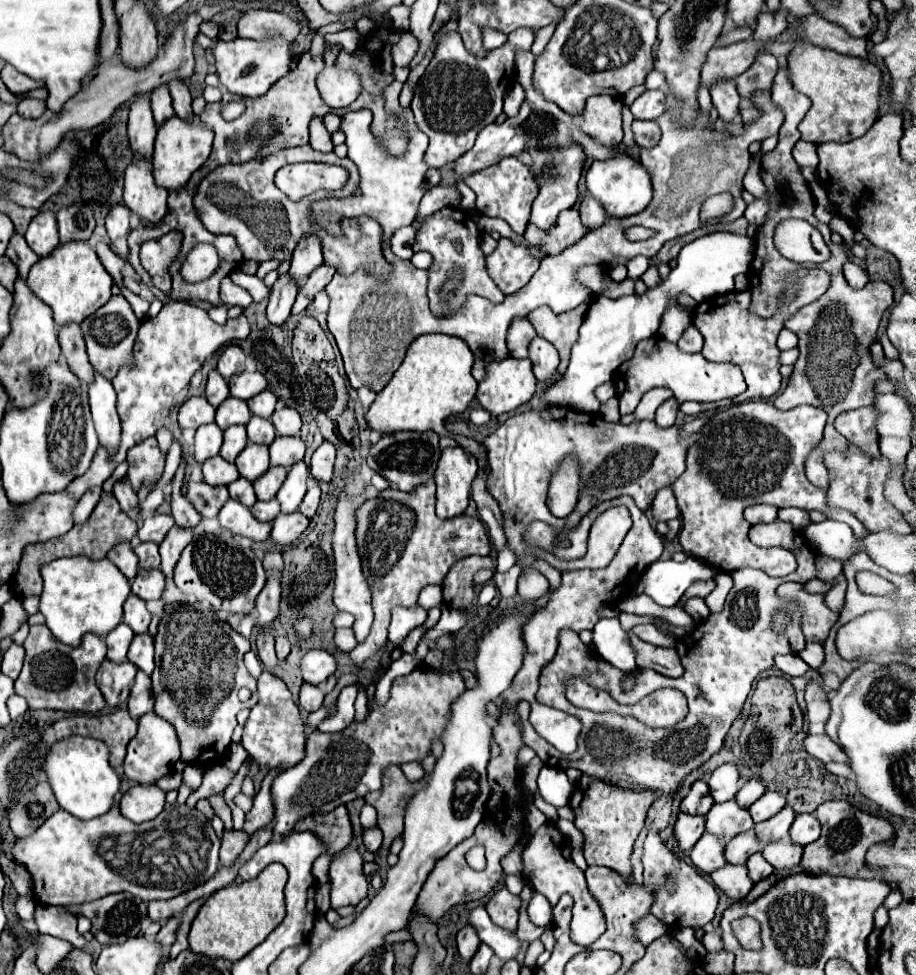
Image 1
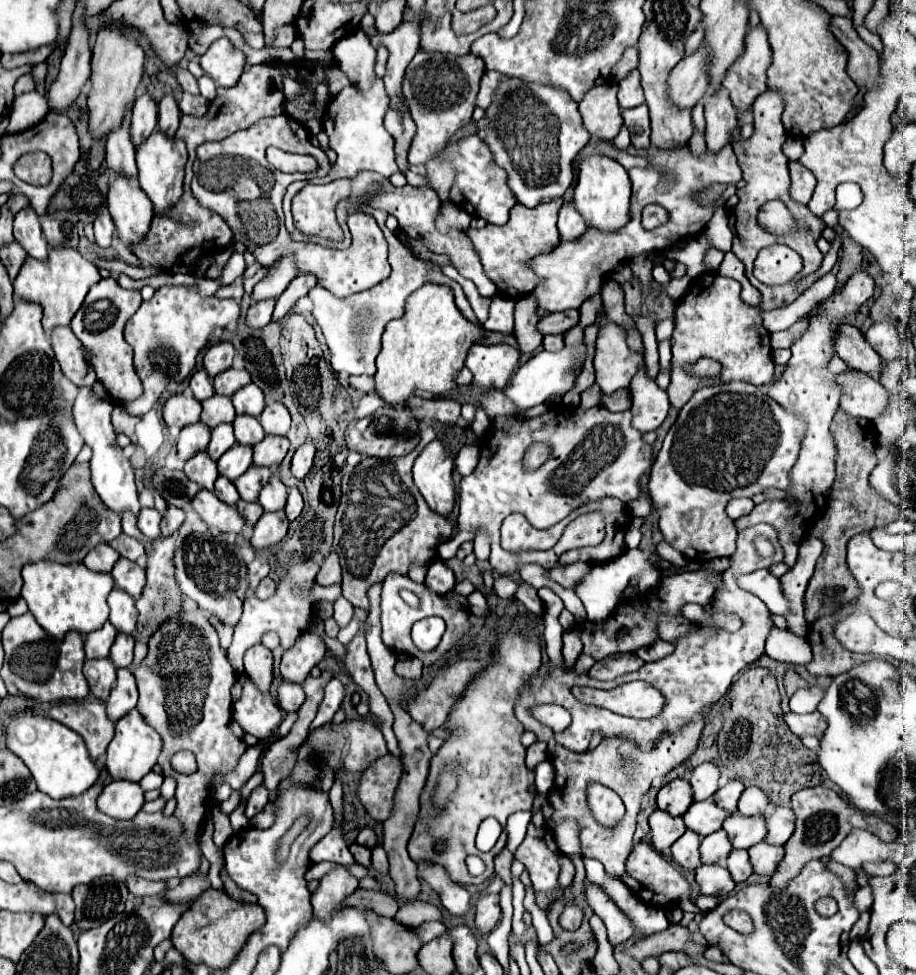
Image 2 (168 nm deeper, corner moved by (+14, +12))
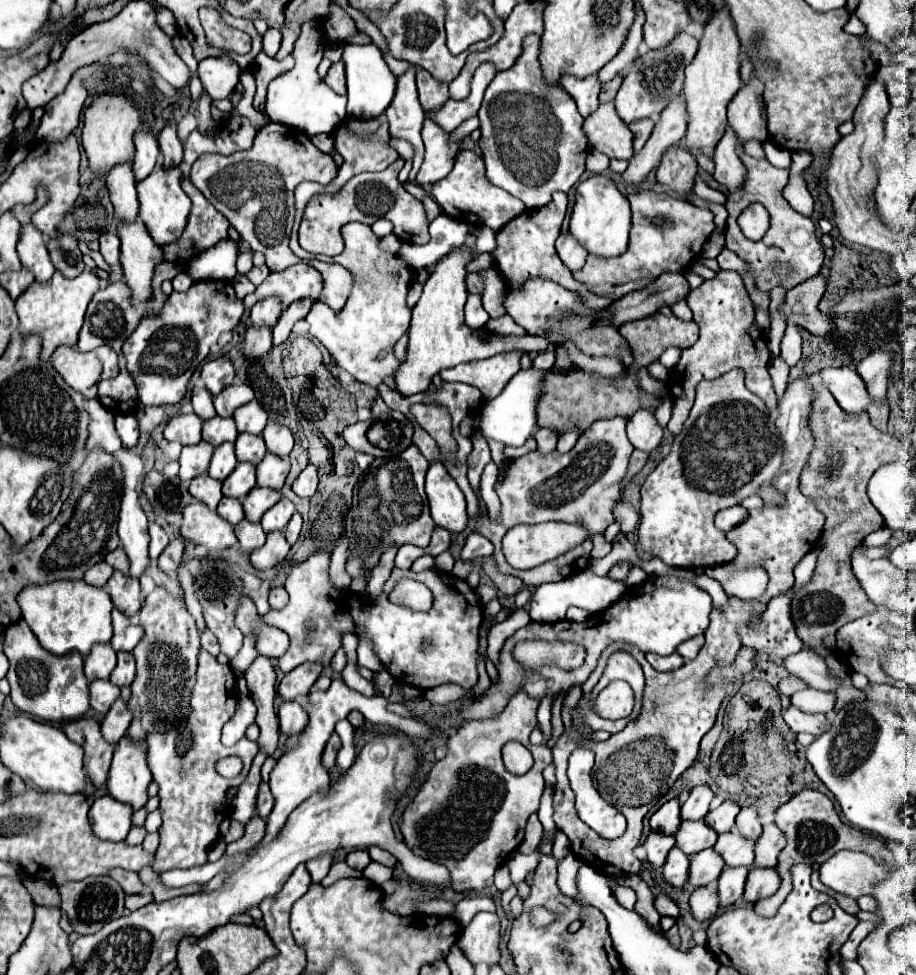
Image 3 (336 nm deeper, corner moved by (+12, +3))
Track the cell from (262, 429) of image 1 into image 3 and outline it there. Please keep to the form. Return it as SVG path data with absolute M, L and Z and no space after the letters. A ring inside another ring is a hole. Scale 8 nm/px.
M240 432L234 444L236 444L236 458L240 462L258 464L264 458L264 454L266 454L266 444L264 444L262 436Z

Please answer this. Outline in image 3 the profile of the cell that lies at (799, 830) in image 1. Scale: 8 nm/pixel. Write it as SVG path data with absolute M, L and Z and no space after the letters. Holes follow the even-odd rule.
M774 822L766 824L762 836L756 840L756 860L754 860L754 864L760 866L760 868L774 868L776 858L782 852L784 846L786 846L784 832Z

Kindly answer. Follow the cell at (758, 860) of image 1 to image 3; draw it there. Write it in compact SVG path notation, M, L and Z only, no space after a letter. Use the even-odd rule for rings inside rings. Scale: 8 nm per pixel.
M744 866L722 870L720 880L718 880L718 894L720 894L720 906L722 908L726 908L742 898L746 874L748 874L748 868L744 868Z

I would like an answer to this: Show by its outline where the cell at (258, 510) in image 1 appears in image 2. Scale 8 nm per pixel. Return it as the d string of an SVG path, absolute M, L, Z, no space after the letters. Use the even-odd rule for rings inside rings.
M238 501L236 503L236 509L238 509L238 513L244 517L244 521L246 521L246 525L254 525L260 517L262 517L262 513L264 513L264 509L258 505L258 503L246 503L246 501Z

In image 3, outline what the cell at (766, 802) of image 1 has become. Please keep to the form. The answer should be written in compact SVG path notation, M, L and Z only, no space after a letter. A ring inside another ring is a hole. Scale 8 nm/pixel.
M746 806L736 816L736 830L744 836L750 836L752 840L758 840L762 834L762 824L758 818L758 812L754 806Z

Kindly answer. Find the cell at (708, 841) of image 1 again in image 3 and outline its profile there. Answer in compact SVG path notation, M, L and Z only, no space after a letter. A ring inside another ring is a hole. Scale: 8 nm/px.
M674 846L668 852L662 874L664 874L664 880L670 882L672 886L684 888L688 884L688 878L690 878L690 856L684 854L678 846Z

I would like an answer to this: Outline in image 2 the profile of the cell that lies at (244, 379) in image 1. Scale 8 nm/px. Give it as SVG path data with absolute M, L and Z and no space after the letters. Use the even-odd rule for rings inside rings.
M226 369L214 377L214 391L218 395L232 397L240 387L246 387L250 383L250 375L246 369Z

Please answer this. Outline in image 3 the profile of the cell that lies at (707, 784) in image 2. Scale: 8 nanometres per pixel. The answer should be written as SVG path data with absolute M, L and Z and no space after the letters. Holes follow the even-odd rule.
M708 784L694 786L690 790L688 800L682 804L682 820L700 820L708 814L710 802L714 798L714 792Z

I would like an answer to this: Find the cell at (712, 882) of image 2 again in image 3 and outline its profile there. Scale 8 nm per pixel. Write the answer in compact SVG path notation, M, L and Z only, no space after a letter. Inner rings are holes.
M706 886L696 888L696 892L692 892L690 896L690 908L696 920L706 922L712 920L720 908L720 900L718 900L718 892L708 890Z

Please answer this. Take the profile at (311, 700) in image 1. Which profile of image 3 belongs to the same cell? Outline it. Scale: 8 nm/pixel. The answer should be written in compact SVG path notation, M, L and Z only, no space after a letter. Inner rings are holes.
M282 702L278 708L278 720L280 720L280 730L286 736L292 736L306 728L308 714L298 702Z

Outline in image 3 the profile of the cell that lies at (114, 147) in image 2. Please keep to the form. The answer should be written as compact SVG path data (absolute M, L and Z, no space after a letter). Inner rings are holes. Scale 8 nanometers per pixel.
M120 162L110 170L106 176L106 188L114 204L114 220L132 222L138 216L138 196L132 162Z

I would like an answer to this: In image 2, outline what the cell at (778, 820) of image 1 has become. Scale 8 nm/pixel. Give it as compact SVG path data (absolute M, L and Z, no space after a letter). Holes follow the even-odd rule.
M736 813L726 817L722 827L734 849L750 849L754 843L760 843L766 837L766 815L744 817Z

